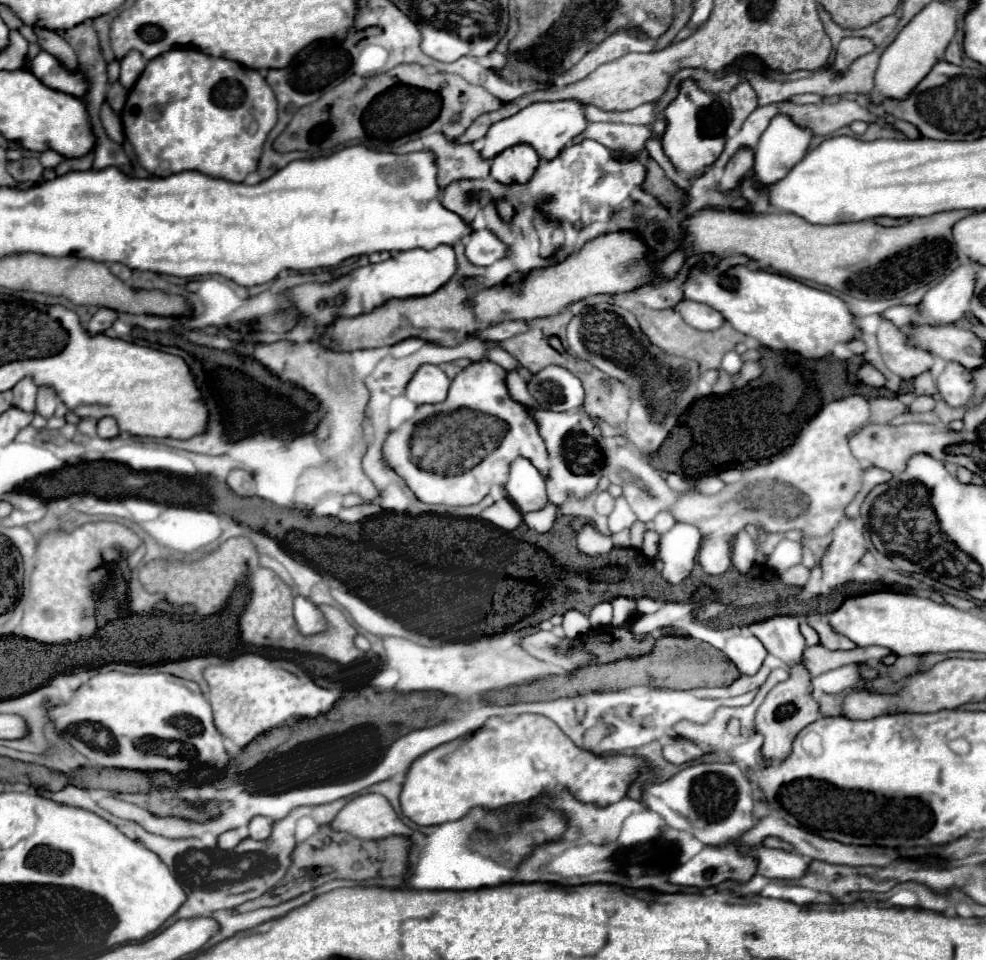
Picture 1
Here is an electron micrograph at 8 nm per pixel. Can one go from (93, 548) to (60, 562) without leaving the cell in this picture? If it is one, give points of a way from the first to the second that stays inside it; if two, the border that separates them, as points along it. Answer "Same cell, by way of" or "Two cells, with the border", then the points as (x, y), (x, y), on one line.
Same cell, by way of (84, 546)

